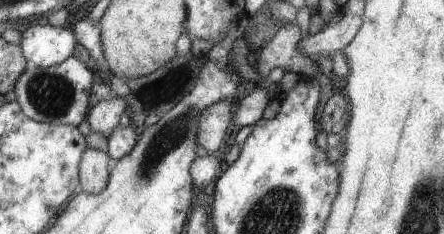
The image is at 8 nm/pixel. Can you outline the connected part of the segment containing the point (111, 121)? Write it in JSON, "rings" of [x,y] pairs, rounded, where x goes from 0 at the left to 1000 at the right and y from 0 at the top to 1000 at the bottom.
{"rings":[[[252,406],[241,427],[214,436],[196,483],[194,517],[205,560],[232,573],[239,590],[270,530],[273,496],[286,457],[273,410]]]}

